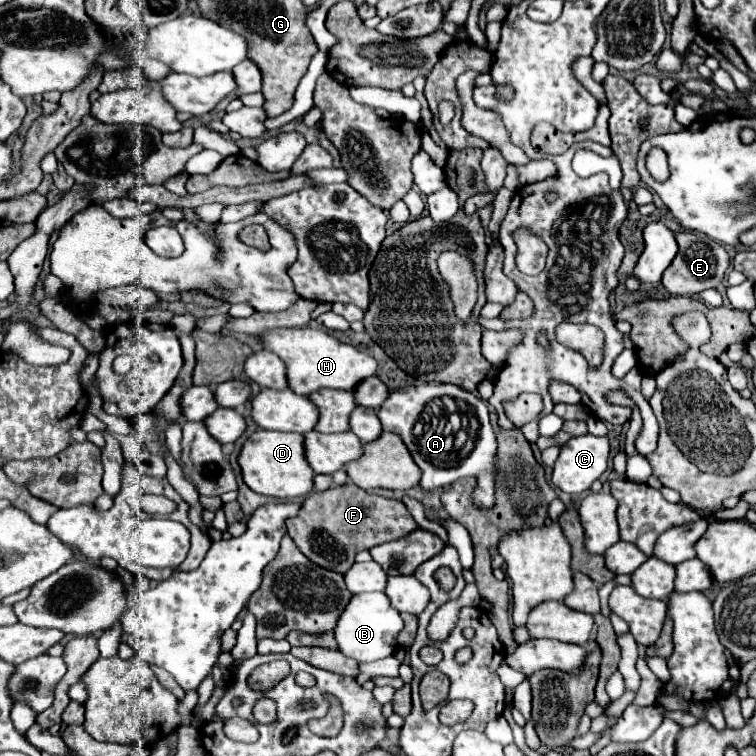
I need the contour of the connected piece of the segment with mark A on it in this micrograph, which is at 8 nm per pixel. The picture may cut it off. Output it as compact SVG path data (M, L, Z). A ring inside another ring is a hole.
M420 383L410 385L398 391L392 391L390 397L378 409L384 431L392 431L402 437L404 445L410 449L416 465L422 469L420 487L436 489L448 487L460 477L474 475L477 487L473 499L482 509L493 507L495 493L496 441L494 431L488 419L488 405L470 391L450 385L450 383ZM452 415L460 417L460 429L452 423Z

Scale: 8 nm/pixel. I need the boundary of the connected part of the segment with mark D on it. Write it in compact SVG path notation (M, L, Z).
M254 431L242 447L238 457L242 467L244 483L262 495L272 495L280 499L294 499L308 495L314 487L314 471L304 457L304 437L300 433L280 433L280 431Z

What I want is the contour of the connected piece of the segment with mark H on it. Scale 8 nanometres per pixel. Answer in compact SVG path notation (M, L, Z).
M292 327L272 329L264 333L264 347L274 351L288 369L288 385L298 395L310 395L322 387L332 389L354 389L358 383L376 373L376 359L354 349L352 345L340 343L322 329Z

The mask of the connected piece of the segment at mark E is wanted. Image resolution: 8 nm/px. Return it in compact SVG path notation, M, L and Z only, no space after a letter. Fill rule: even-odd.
M680 231L676 235L676 241L680 249L672 265L662 275L664 291L670 295L690 295L692 297L704 289L714 289L724 279L724 273L730 267L730 257L726 249L720 243L712 241L710 237L702 233L694 233L694 231Z

